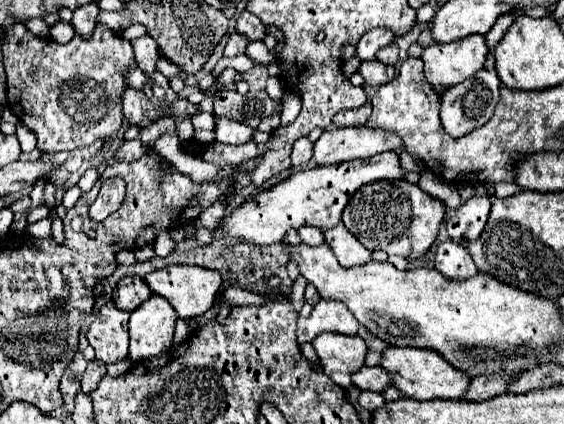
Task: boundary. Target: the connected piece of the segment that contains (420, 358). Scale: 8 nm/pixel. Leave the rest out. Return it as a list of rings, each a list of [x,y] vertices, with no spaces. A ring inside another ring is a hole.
[[[388,346],[382,354],[382,368],[386,368],[392,374],[394,386],[410,398],[418,400],[432,400],[432,398],[460,398],[462,390],[470,386],[472,378],[450,366],[440,354],[434,354],[434,350],[418,350],[418,348],[398,348],[398,346]]]

